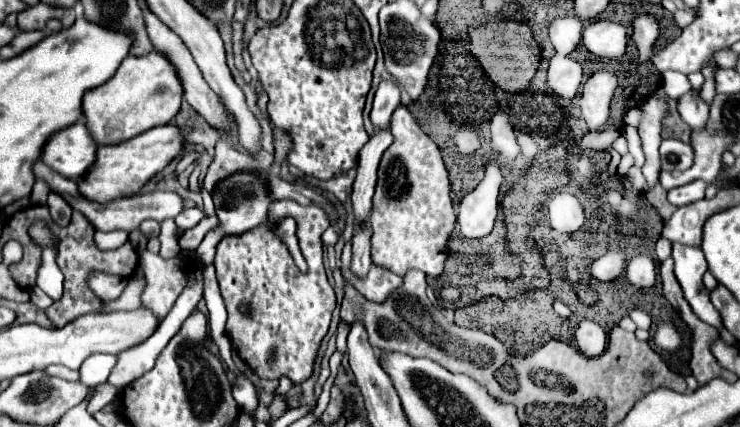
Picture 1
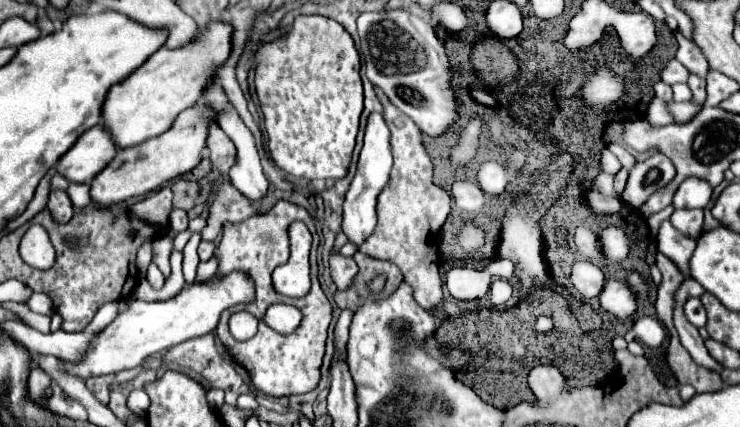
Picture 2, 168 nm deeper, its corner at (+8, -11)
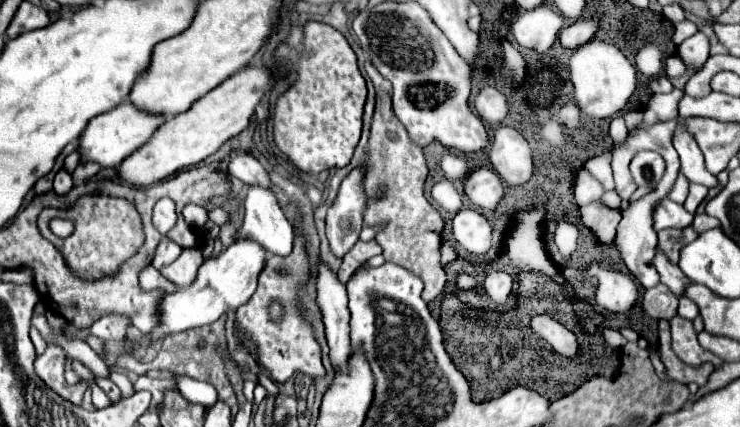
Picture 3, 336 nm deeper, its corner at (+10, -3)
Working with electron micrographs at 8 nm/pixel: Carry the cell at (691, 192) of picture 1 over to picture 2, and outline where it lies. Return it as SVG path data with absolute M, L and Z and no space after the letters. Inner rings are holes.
M691 177L685 183L681 183L681 187L677 189L673 197L673 207L675 209L703 209L707 207L711 199L711 191L713 187L709 183L705 183L703 179Z

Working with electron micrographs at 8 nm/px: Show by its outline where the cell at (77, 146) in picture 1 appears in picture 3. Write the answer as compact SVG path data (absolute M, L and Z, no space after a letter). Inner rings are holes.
M123 101L115 109L101 113L91 119L87 129L81 135L79 151L81 151L81 161L89 159L99 163L101 167L119 167L129 155L133 155L137 149L141 149L151 135L167 121L165 115L153 115L143 109L137 109L131 101Z

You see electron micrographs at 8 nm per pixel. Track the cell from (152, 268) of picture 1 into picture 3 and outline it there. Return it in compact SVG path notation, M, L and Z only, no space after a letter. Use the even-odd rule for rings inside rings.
M163 239L161 245L157 247L157 255L155 255L153 267L155 267L155 269L161 269L161 267L165 267L165 265L171 265L179 255L181 255L181 247L169 243L169 239Z

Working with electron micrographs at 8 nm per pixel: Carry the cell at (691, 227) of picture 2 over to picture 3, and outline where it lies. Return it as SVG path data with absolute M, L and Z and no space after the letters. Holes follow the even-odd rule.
M693 183L693 185L689 187L689 195L687 195L687 201L683 203L683 207L685 207L689 213L695 213L695 209L697 209L699 203L705 199L705 195L707 195L707 187Z

